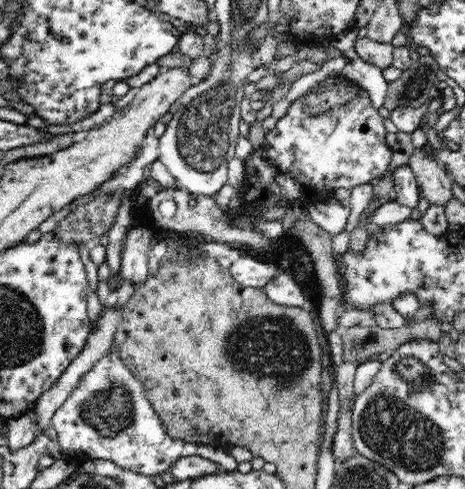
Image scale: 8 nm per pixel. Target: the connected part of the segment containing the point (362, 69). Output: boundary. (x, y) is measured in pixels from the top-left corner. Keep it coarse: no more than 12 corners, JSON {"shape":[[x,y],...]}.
{"shape":[[359,27],[330,45],[345,53],[341,76],[381,109],[390,85],[383,70],[353,48]]}

